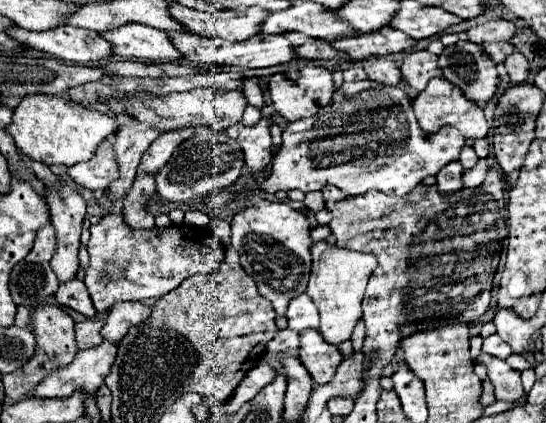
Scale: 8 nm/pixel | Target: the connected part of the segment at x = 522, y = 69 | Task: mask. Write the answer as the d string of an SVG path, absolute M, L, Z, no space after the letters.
M514 52L512 56L508 56L504 66L508 70L508 76L510 76L512 84L524 84L528 80L530 64L528 64L528 60L520 52Z

